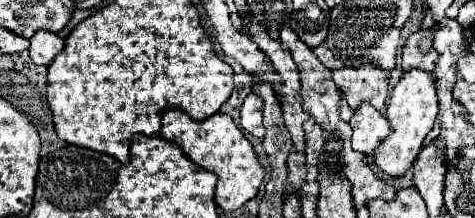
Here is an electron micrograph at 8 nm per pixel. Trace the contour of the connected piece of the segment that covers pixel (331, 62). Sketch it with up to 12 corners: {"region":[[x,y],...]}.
{"region":[[327,44],[317,46],[315,56],[329,68],[341,68],[343,64],[331,54]]}

